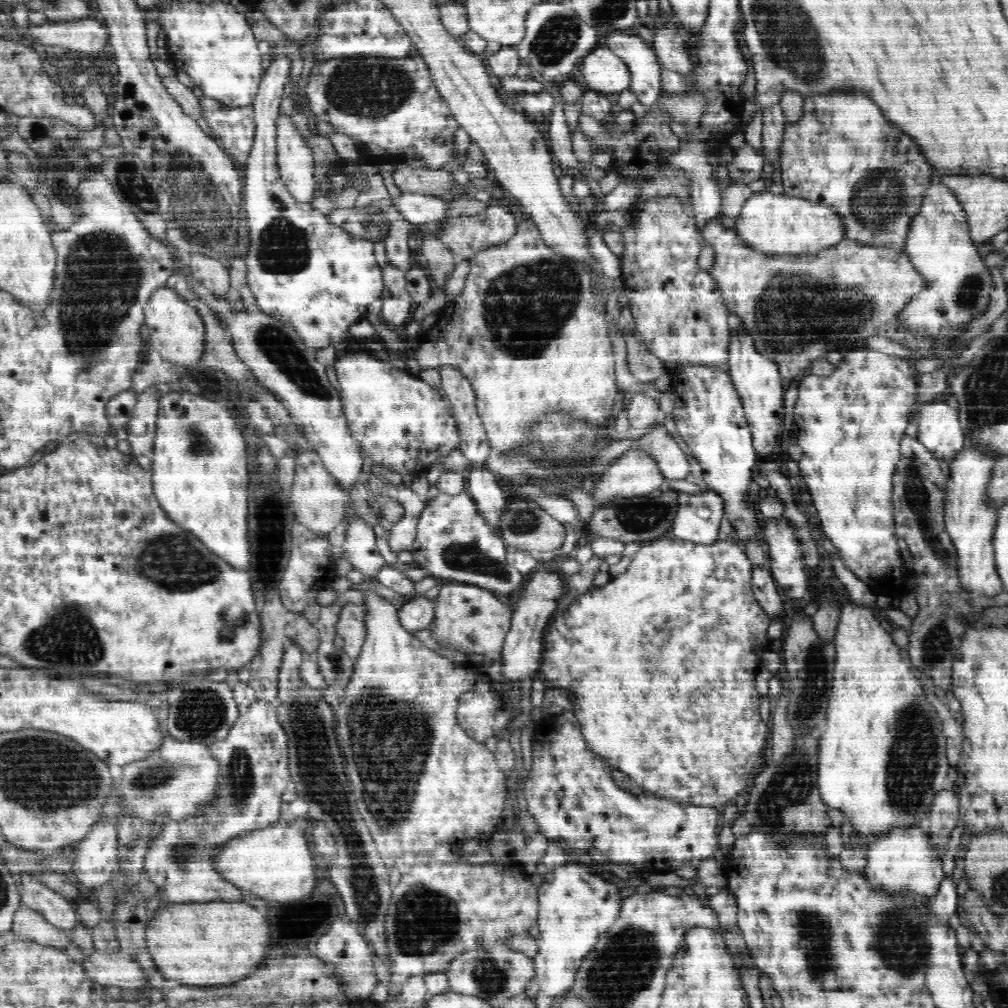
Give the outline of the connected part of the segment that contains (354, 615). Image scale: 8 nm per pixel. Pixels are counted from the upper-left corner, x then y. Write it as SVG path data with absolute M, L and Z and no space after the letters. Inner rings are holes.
M348 603L344 605L338 616L336 624L336 634L342 637L344 641L344 650L348 656L359 658L359 652L362 651L364 640L366 640L365 618L367 610L362 605Z

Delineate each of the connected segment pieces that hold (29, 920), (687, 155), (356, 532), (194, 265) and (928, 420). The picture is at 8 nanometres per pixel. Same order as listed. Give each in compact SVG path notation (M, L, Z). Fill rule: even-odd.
M32 907L19 908L15 912L10 931L16 937L57 949L64 950L72 943L64 930L50 924L40 911Z
M680 140L680 150L670 158L670 165L687 172L692 183L692 208L696 225L701 228L711 218L722 216L721 197L714 182L714 171L707 162L707 152L703 142Z
M360 520L348 528L348 540L344 544L346 560L350 560L352 568L370 576L366 582L376 582L372 576L384 566L384 558L376 550L374 532L362 524Z
M191 252L188 268L194 280L200 281L202 286L214 293L214 296L225 299L226 292L231 286L230 271L220 260L210 257L210 253L205 255Z
M938 398L919 408L917 439L937 460L952 464L966 444L966 435L958 422L958 413Z

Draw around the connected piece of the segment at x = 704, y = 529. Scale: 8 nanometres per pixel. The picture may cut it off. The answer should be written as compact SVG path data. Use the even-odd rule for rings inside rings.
M709 489L701 495L679 494L679 510L672 526L673 538L702 545L717 542L723 514L722 497Z

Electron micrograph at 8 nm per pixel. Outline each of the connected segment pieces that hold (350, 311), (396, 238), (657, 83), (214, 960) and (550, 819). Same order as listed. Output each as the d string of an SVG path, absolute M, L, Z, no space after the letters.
M284 53L274 59L272 66L265 70L259 85L256 100L252 104L256 112L254 144L247 155L246 166L242 173L244 182L243 205L250 228L252 248L244 258L246 263L246 282L250 285L252 296L258 310L290 326L306 343L314 348L336 346L346 334L346 326L353 325L367 316L368 305L381 298L385 283L381 268L373 253L374 242L358 238L344 232L342 228L329 223L328 217L311 203L299 203L287 189L276 166L277 120L280 104L284 98L284 88L289 84L292 60Z
M394 205L388 208L386 220L391 222L384 240L388 264L402 270L405 274L416 266L416 264L412 265L410 260L415 252L408 247L408 236L415 230L414 226L400 216Z
M616 31L603 36L602 43L617 54L630 70L630 90L634 92L646 111L661 93L663 69L655 49L637 35Z
M242 902L165 906L157 912L145 930L147 952L168 980L172 980L172 972L192 966L192 970L200 970L202 974L202 978L194 978L194 986L236 982L254 972L270 942L266 918L256 908Z
M569 709L568 712L560 714L554 722L556 722L556 724L552 724L552 732L546 732L544 738L538 738L538 742L532 741L532 750L534 750L532 774L528 775L528 780L525 780L525 786L523 788L524 796L526 800L528 800L528 812L534 817L534 821L538 823L539 836L548 837L550 842L564 843L568 848L576 851L576 853L586 856L588 854L588 848L593 846L600 854L604 854L609 862L624 864L631 869L641 868L643 864L650 862L650 865L652 864L652 866L654 866L655 872L674 870L680 866L684 866L684 864L691 864L698 868L704 859L712 857L712 854L720 848L718 839L722 827L722 811L720 809L716 810L716 808L694 805L692 803L678 803L672 801L671 798L655 797L647 793L633 795L632 793L622 790L613 779L610 767L606 762L587 748L586 739L582 736L582 729L580 729L578 719L575 717L573 711Z

